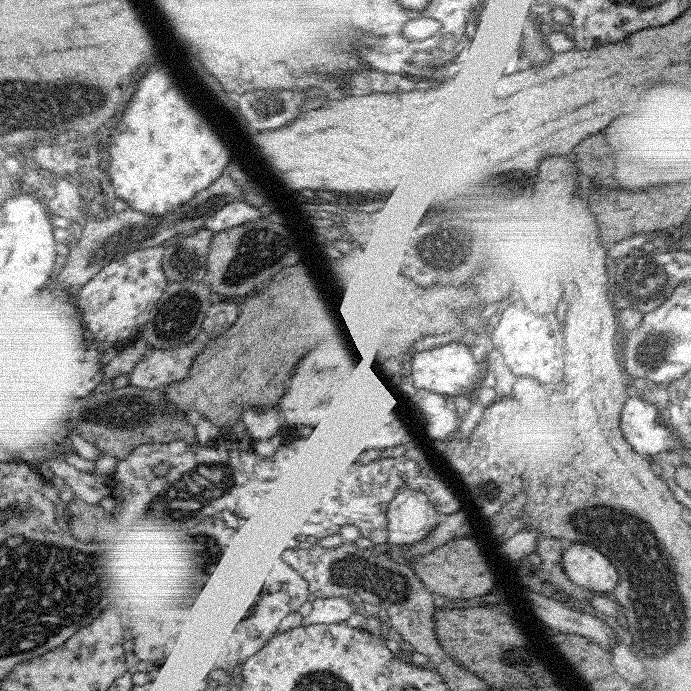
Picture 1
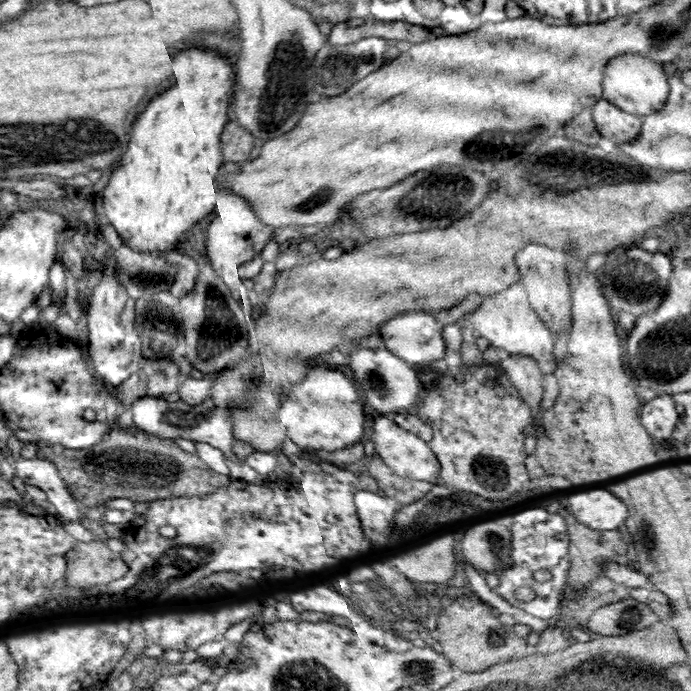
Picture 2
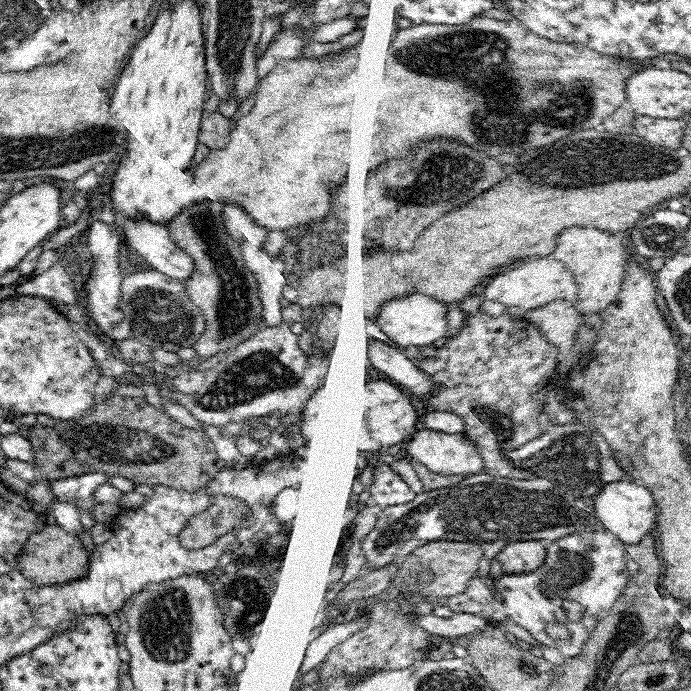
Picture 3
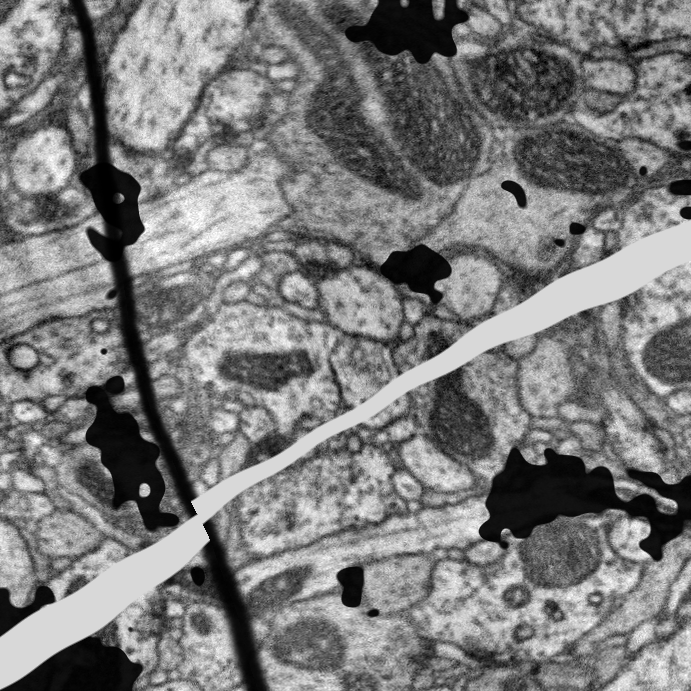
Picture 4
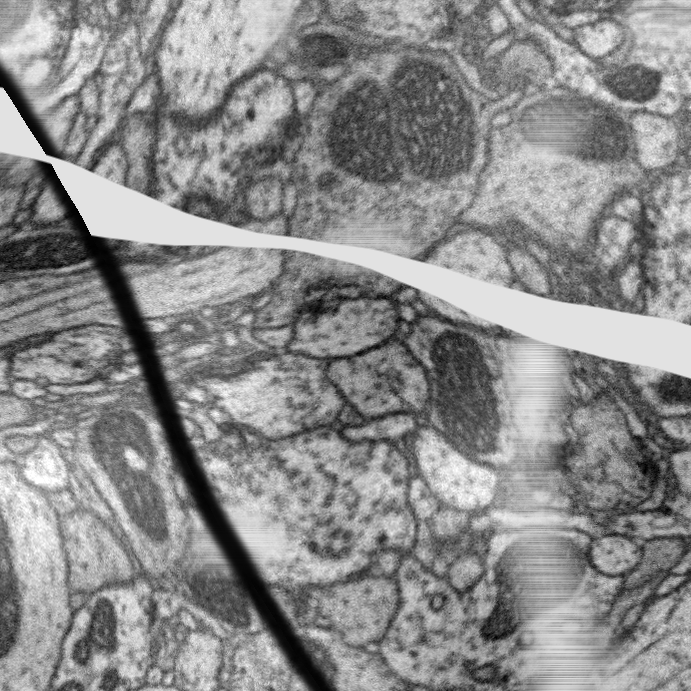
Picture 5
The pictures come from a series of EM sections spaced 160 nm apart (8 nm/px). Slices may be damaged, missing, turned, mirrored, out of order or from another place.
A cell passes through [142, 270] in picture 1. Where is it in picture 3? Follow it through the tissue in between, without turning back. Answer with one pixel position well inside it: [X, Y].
[103, 290]

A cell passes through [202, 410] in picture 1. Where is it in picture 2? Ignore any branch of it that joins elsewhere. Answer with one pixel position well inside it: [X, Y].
[578, 198]

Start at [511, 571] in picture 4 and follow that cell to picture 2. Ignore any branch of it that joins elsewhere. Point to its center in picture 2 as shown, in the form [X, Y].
[540, 535]

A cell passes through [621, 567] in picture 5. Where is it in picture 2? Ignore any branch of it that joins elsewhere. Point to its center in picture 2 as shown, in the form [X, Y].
[602, 511]

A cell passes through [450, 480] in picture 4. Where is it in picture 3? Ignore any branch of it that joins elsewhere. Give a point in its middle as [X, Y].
[450, 454]

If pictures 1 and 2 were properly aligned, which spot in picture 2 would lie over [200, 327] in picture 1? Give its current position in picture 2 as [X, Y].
[184, 392]

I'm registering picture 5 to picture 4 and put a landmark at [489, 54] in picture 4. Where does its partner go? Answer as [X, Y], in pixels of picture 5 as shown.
[485, 39]

